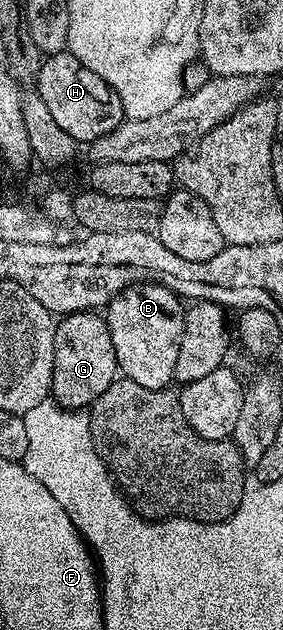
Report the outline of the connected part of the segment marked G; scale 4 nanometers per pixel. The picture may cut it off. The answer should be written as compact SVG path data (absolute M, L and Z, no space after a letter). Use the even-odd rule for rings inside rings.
M97 311L72 312L57 321L54 332L54 374L51 397L64 408L81 411L109 389L119 368L107 319Z

